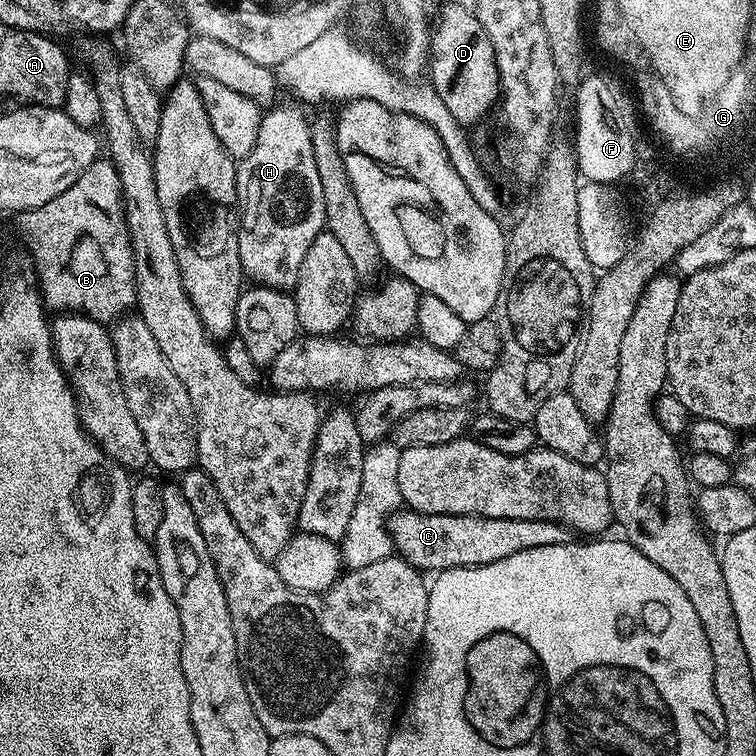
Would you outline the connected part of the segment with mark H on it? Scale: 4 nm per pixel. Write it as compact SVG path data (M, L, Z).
M276 104L260 121L255 125L258 130L258 138L251 141L250 147L252 149L248 152L248 157L238 164L238 171L236 174L236 183L238 185L238 196L242 201L242 211L239 213L238 219L240 222L240 257L244 259L245 269L249 273L252 272L256 276L261 276L261 281L267 282L272 286L283 285L284 275L288 271L299 269L302 258L306 258L306 250L310 250L310 242L314 242L314 238L319 232L325 231L326 221L328 215L326 214L326 194L322 190L322 178L318 175L318 166L314 158L314 142L312 141L312 126L310 123L310 116L303 112L301 105L296 104Z

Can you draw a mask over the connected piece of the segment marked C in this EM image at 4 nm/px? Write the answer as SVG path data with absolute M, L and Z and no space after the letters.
M397 510L395 512L392 513L391 517L390 517L390 521L389 521L389 531L391 532L392 534L392 540L393 540L393 543L395 544L395 547L397 549L399 549L399 551L401 553L403 553L403 555L408 559L408 561L414 565L416 565L417 568L421 569L421 570L429 570L428 568L440 568L440 569L436 569L436 570L454 570L454 569L457 569L457 568L454 568L456 567L458 564L488 564L488 565L491 565L493 562L496 562L496 561L492 561L491 560L496 560L499 558L499 556L508 556L511 554L511 552L516 552L519 550L519 548L532 548L535 546L535 544L541 544L540 546L547 546L549 544L562 544L562 543L565 543L565 541L567 541L569 539L569 536L570 536L570 532L569 532L569 529L565 528L563 524L558 524L556 523L555 520L542 520L542 519L539 519L531 514L481 514L479 511L473 511L473 512L425 512L423 510L411 510L412 512L403 512L403 510Z

